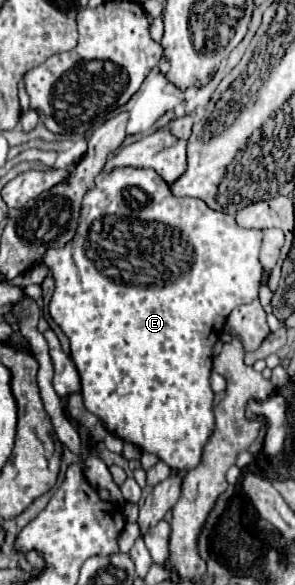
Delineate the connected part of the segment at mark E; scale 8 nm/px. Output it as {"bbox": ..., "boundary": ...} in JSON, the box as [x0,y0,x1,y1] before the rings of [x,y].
{"bbox":[41,168,261,468],"boundary":[[[115,168],[107,176],[99,176],[95,188],[85,194],[79,228],[75,238],[63,250],[47,250],[41,264],[45,264],[55,278],[55,292],[51,298],[49,314],[65,332],[71,342],[71,358],[81,376],[81,394],[85,408],[95,414],[105,428],[119,436],[125,442],[135,444],[141,452],[155,454],[169,468],[195,468],[199,464],[203,446],[215,428],[213,418],[213,390],[209,386],[211,374],[211,348],[223,332],[223,324],[229,312],[241,304],[249,304],[259,294],[261,266],[259,266],[259,248],[261,248],[261,230],[247,230],[235,222],[235,216],[211,210],[199,198],[177,198],[171,194],[171,188],[163,178],[151,168]]]}

